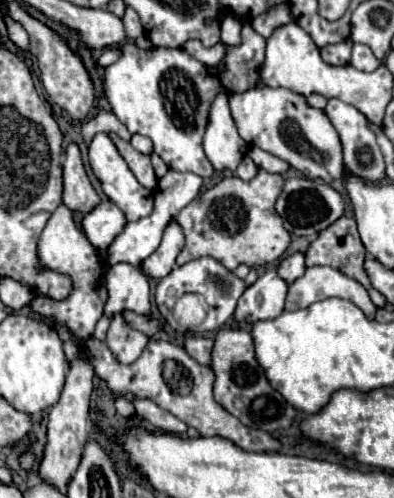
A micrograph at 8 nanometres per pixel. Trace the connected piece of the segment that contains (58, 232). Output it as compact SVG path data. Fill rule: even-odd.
M59 205L55 209L55 213L51 215L51 219L47 221L41 237L39 237L39 245L37 245L37 257L39 257L39 265L41 269L45 271L57 271L57 273L63 273L63 275L69 275L71 281L73 281L73 291L61 299L61 301L55 301L47 295L41 295L37 293L31 303L29 303L29 309L37 315L41 315L43 319L49 319L53 321L55 327L63 327L71 333L71 339L63 343L63 351L65 351L65 357L67 361L71 363L73 359L77 359L83 351L83 345L81 341L91 337L93 331L95 331L95 325L97 321L101 319L103 315L103 301L99 299L99 281L103 277L103 269L105 269L105 263L99 255L99 251L87 241L87 237L79 231L79 227L75 225L73 221L73 215L71 211L65 207L65 205Z

